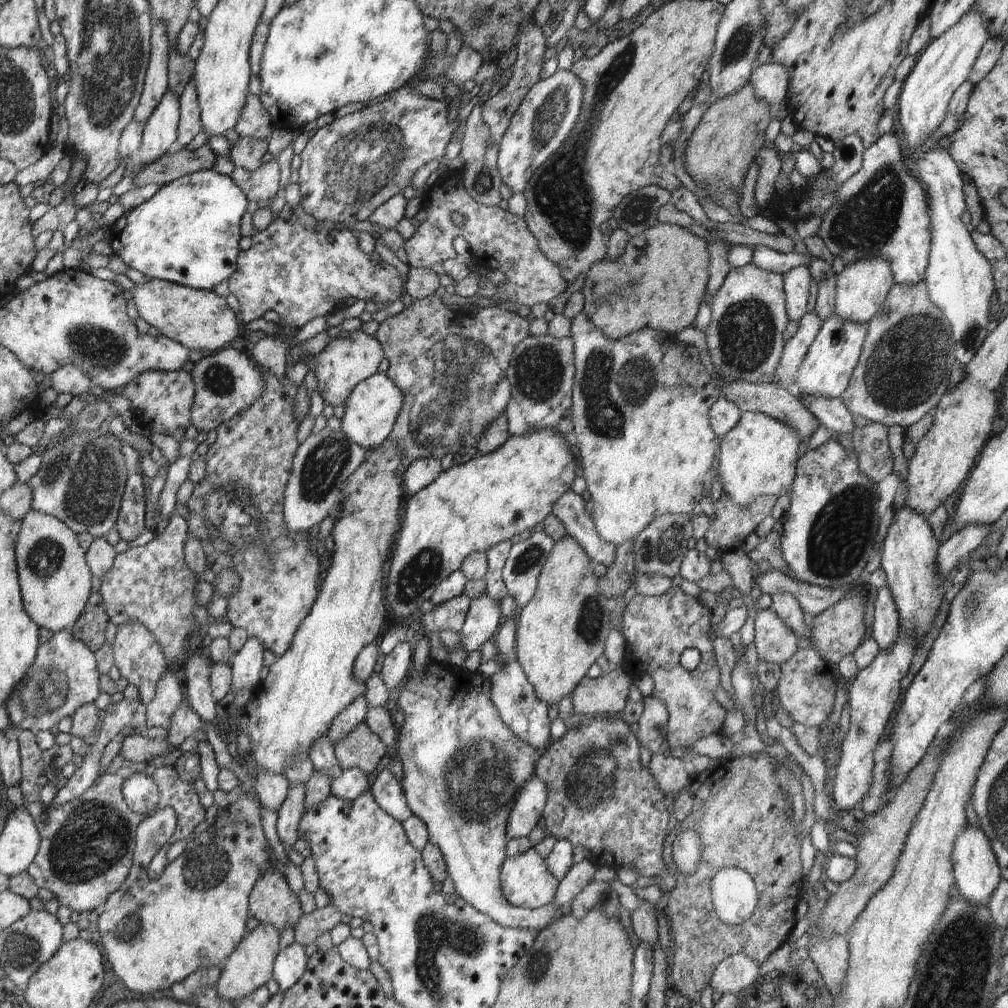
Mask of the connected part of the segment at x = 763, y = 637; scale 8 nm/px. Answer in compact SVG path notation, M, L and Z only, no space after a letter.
M758 609L755 619L755 639L756 652L759 660L782 665L790 660L794 653L798 650L796 642L799 636L782 622L782 619L770 609Z

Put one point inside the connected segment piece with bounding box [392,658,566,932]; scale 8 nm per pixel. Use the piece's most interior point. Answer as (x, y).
(462, 766)

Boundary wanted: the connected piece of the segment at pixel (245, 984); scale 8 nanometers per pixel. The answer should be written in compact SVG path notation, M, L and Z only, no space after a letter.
M260 923L246 933L222 966L216 986L217 993L229 1001L244 998L273 978L273 962L280 952L278 950L280 937L279 930L273 924L266 923Z

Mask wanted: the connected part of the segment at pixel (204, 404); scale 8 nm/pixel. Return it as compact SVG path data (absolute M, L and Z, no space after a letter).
M224 347L215 353L205 353L189 372L194 381L194 400L191 406L191 425L198 432L217 430L220 423L234 418L261 394L265 380L252 366L247 352Z

